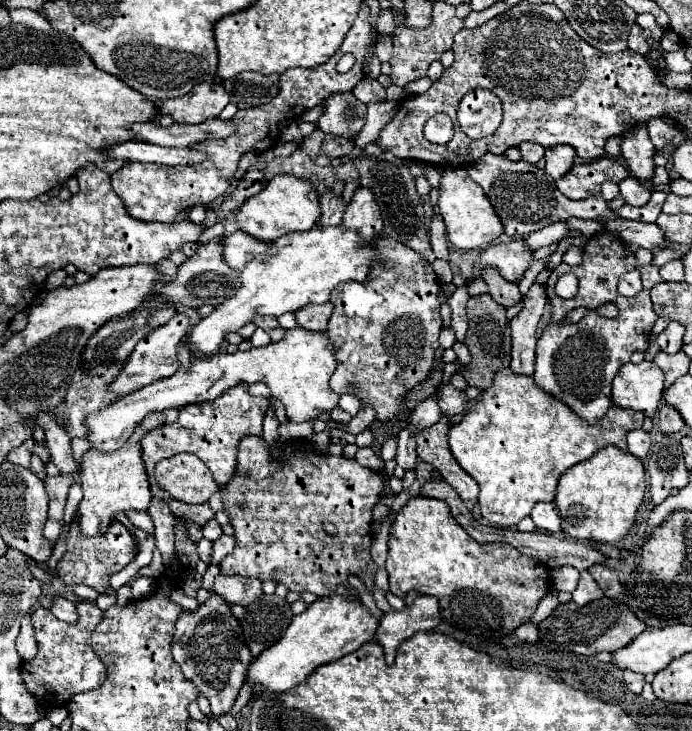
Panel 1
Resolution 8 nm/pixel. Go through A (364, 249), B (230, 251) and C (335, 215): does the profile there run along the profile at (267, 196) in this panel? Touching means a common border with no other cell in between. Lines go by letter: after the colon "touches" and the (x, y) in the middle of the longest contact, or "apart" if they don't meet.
A: touches (293, 232)
B: touches (253, 236)
C: touches (320, 210)

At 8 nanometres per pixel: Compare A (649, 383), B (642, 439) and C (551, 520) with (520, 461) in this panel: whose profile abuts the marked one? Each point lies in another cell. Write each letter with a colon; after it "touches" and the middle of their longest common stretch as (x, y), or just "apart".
A: touches (629, 408)
B: touches (627, 433)
C: touches (538, 502)

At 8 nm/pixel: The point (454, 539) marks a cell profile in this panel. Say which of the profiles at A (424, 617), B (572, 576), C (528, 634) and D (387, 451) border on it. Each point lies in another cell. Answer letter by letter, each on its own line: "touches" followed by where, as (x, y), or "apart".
A: touches (437, 600)
B: touches (550, 578)
C: touches (519, 625)
D: apart

